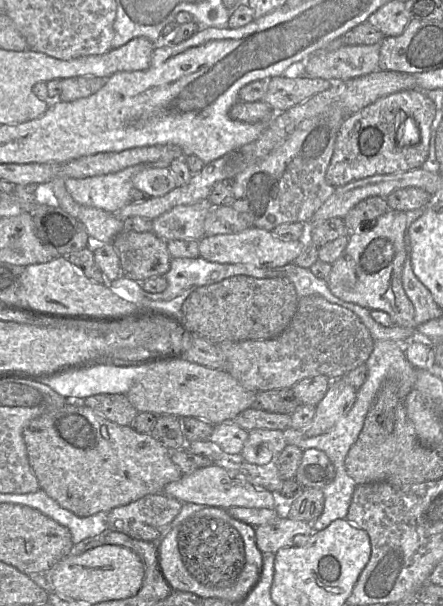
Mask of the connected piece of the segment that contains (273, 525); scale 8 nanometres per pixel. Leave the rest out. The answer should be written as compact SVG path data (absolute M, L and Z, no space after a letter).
M277 517L271 522L255 527L256 544L262 553L275 554L281 548L294 546L295 536L309 536L313 532L312 523L290 517Z

